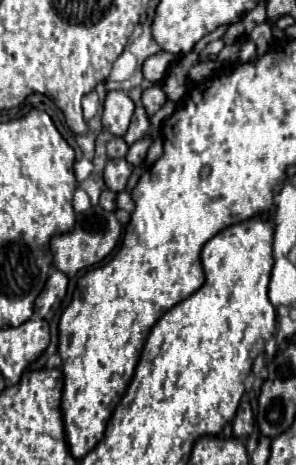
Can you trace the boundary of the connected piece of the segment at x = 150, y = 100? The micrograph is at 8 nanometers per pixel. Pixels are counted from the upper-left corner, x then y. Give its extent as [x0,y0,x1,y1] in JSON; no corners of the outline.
[142,85,166,117]

